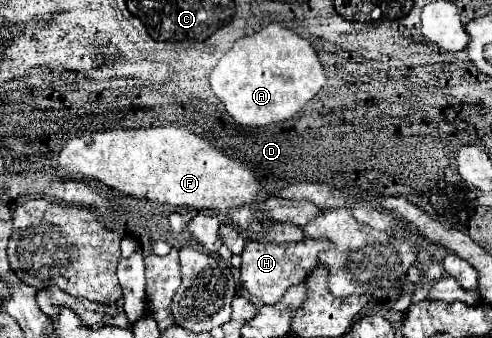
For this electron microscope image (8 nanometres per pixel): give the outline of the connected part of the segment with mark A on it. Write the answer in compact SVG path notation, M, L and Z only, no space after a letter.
M270 23L262 27L260 31L256 31L254 35L238 39L232 45L232 49L214 67L208 81L210 85L200 83L200 89L212 89L214 95L226 105L226 111L234 117L236 123L248 125L248 127L264 127L268 123L292 119L324 87L326 73L318 59L316 49L312 47L308 39L298 37L296 33L292 33L290 29L278 23Z

